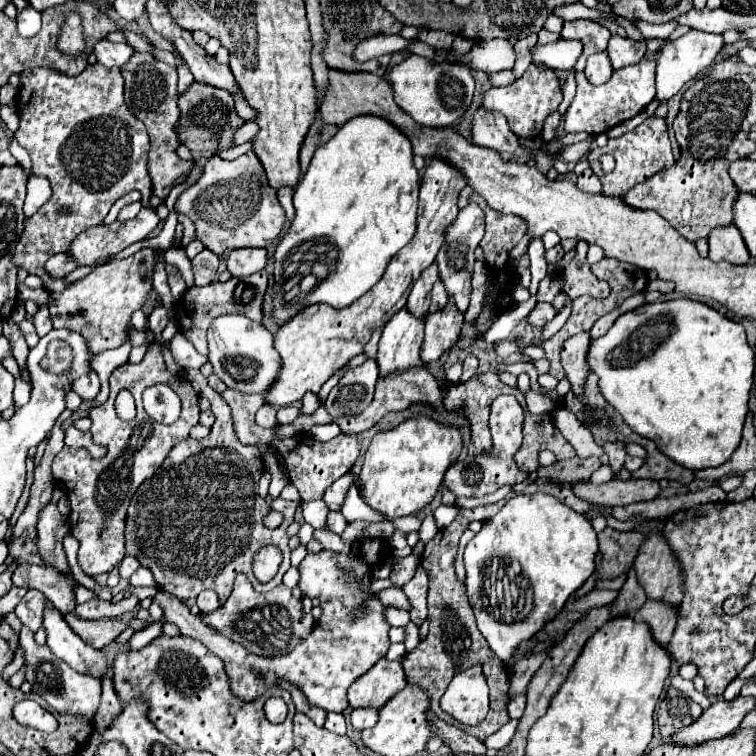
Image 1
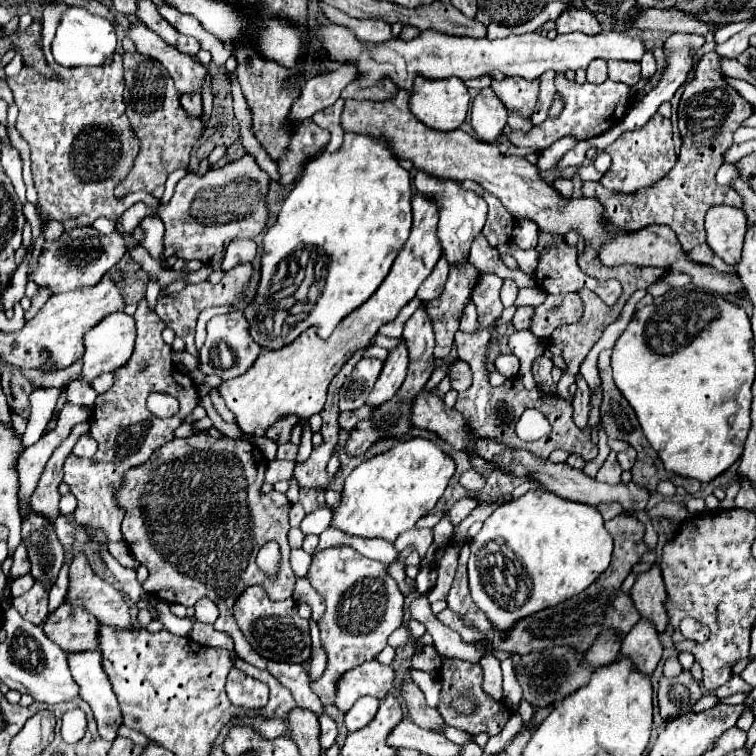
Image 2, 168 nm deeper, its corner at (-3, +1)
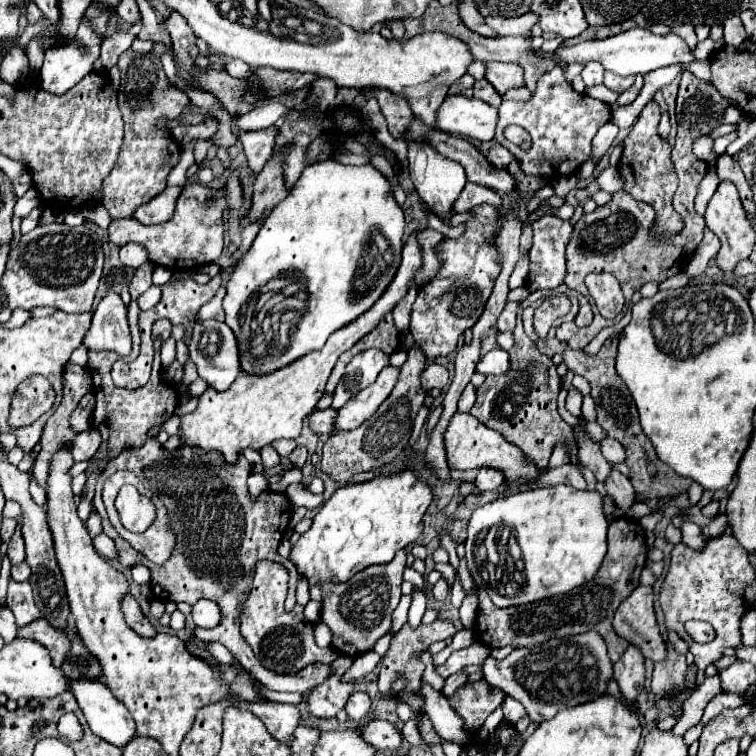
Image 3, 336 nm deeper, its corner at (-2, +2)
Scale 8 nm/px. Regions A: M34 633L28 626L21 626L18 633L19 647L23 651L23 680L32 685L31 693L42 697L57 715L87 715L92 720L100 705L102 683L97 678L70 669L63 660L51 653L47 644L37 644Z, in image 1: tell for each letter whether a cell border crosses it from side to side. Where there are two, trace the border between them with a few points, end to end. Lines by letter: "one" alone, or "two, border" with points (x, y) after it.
A: one

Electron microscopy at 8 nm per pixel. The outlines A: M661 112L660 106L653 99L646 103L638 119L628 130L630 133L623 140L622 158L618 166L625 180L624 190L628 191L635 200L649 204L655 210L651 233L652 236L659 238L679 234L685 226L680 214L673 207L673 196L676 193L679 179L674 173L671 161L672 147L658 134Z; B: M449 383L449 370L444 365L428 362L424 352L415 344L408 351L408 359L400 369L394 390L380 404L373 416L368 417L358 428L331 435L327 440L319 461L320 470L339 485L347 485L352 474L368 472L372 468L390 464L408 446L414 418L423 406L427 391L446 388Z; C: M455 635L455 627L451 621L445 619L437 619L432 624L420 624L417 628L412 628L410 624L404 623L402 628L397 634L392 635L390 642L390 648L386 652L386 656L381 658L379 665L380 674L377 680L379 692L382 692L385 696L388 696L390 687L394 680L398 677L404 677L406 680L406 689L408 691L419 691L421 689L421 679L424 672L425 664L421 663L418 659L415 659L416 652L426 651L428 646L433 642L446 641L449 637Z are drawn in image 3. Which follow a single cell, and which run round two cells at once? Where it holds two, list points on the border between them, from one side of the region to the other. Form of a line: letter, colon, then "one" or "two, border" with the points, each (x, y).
A: one
B: two, border (428, 362), (419, 376), (419, 385), (426, 391)
C: one

